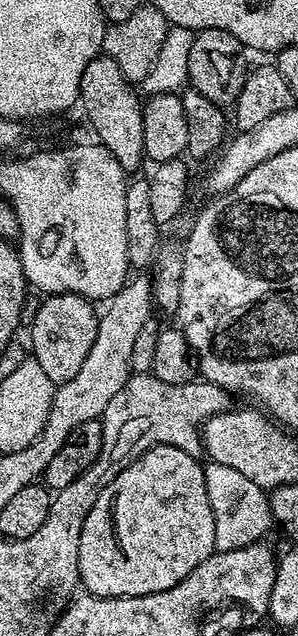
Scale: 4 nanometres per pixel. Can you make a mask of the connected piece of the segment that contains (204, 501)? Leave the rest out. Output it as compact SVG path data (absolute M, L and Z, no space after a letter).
M157 445L131 465L124 467L124 471L120 471L120 475L116 475L116 479L112 479L112 483L108 483L104 491L100 491L96 503L92 503L92 511L88 511L84 519L84 531L80 531L80 555L78 556L80 585L87 594L96 597L139 597L152 595L156 591L168 591L168 587L176 587L180 579L187 577L196 567L200 567L200 563L204 563L204 559L208 559L208 555L215 552L215 543L216 519L212 519L212 503L208 503L206 471L203 462L171 445Z

